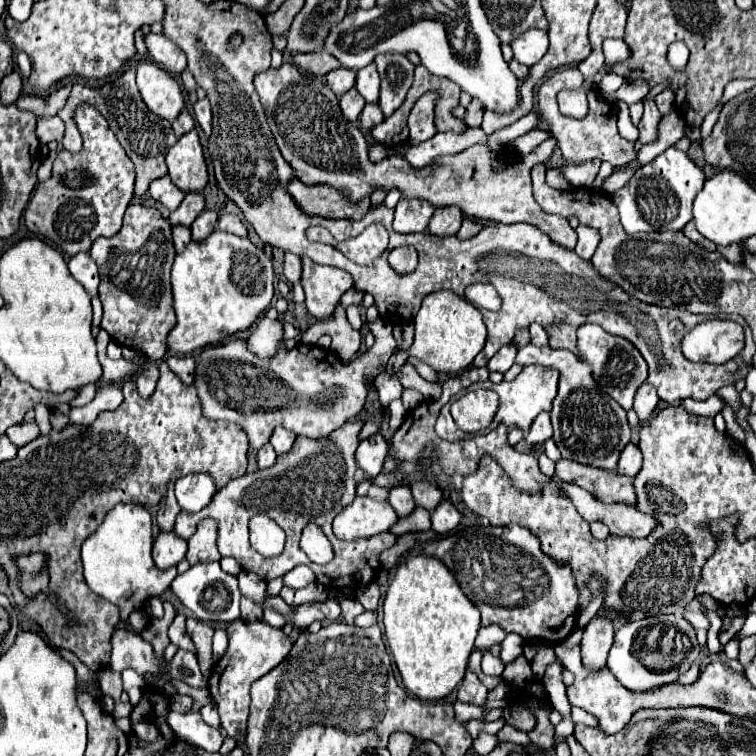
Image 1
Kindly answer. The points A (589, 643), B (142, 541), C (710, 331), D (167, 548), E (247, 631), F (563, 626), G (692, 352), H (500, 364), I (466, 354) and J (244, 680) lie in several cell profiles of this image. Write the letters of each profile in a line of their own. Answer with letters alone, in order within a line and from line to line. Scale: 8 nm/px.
A
B
C G
D
E J
F
H
I

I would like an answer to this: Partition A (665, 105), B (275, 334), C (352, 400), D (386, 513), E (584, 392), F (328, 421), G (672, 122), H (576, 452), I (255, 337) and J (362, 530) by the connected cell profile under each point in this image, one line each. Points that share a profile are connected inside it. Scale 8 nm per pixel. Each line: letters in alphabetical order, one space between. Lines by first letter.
A
B I
C F
D J
E H
G

